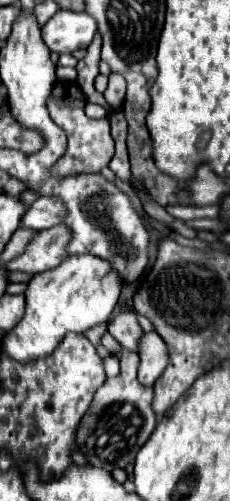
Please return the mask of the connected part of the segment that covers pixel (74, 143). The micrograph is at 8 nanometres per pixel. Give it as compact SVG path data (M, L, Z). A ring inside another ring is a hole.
M62 80L54 82L54 88L48 98L48 110L50 110L52 120L66 132L66 138L68 138L68 148L66 148L62 160L58 160L58 164L54 164L56 176L100 172L104 166L108 166L110 158L114 156L114 140L110 136L108 118L92 120L84 114L84 106L86 106L86 96L80 90L78 82L62 82Z

